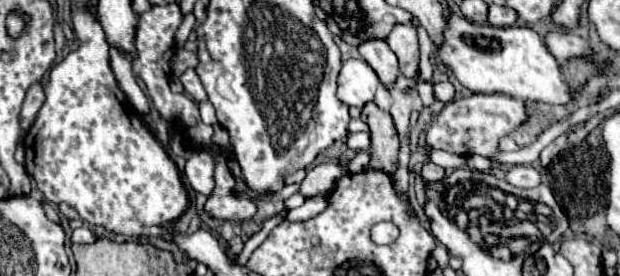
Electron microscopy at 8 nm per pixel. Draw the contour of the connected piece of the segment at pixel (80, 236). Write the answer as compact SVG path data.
M77 228L77 230L73 230L73 234L71 234L71 242L81 242L81 244L91 244L91 242L95 242L97 240L97 236L89 230L89 228Z

